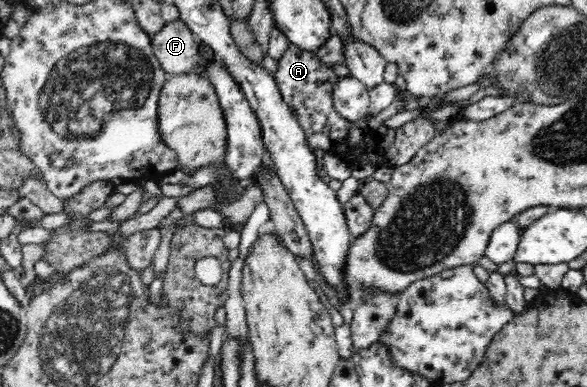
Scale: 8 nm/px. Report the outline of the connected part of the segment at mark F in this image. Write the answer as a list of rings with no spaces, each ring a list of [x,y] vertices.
[[[181,18],[172,20],[156,32],[151,43],[153,57],[167,74],[194,74],[197,65],[206,67],[205,48]]]

